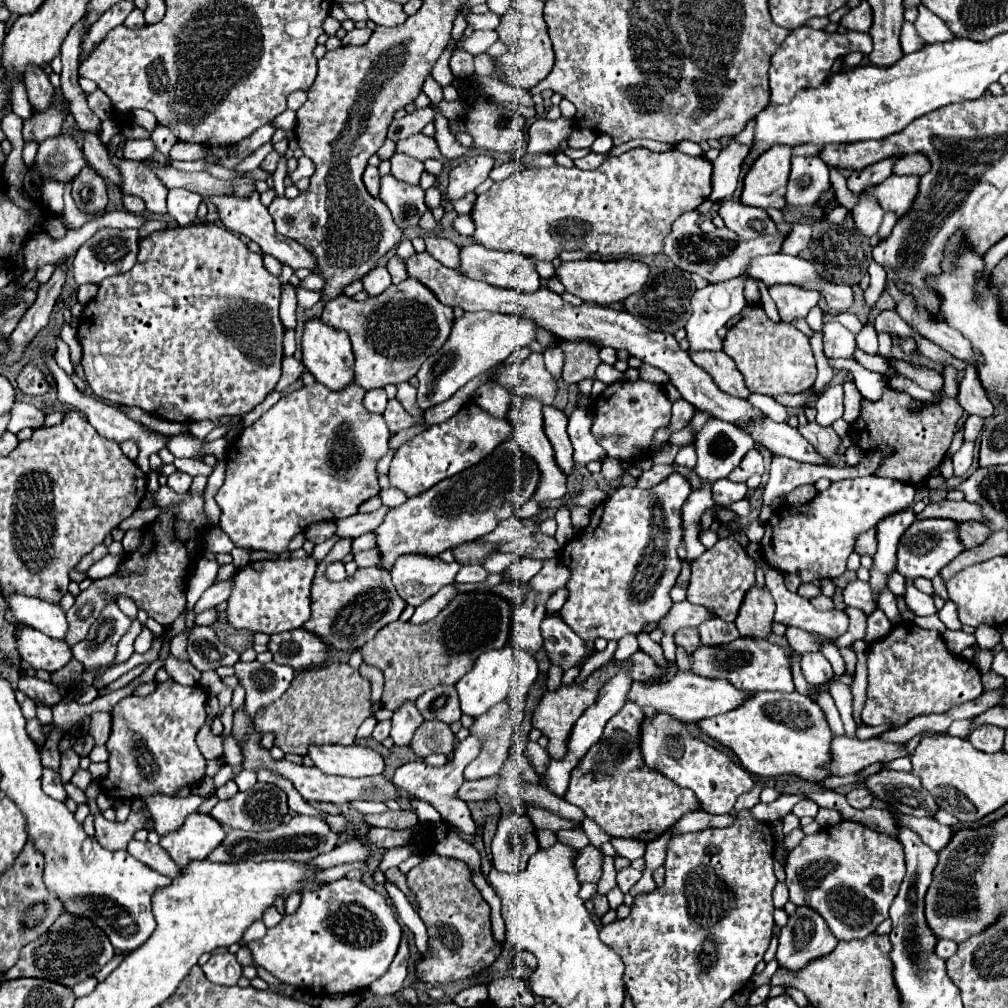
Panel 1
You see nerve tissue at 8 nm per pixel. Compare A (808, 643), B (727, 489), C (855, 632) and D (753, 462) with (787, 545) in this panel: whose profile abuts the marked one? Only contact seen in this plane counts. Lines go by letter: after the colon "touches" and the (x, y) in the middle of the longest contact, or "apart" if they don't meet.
A: apart
B: apart
C: apart
D: apart

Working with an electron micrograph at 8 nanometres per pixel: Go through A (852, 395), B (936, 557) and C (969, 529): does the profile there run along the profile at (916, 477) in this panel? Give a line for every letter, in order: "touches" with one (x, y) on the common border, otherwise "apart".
A: touches (859, 411)
B: apart
C: apart

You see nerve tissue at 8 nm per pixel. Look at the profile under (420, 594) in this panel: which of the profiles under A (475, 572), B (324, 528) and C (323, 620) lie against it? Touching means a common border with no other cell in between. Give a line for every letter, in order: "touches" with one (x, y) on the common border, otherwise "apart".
A: touches (457, 572)
B: apart
C: touches (396, 589)

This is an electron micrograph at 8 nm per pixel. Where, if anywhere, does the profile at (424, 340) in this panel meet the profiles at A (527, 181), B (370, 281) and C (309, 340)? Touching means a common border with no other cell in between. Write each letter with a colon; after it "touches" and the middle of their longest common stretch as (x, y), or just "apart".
A: apart
B: touches (381, 292)
C: touches (349, 339)

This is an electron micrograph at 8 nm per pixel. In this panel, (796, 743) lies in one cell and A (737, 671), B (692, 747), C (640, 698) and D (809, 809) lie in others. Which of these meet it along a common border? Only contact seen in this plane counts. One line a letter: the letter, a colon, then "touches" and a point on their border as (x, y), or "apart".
A: touches (772, 690)
B: touches (747, 770)
C: touches (723, 712)
D: apart

